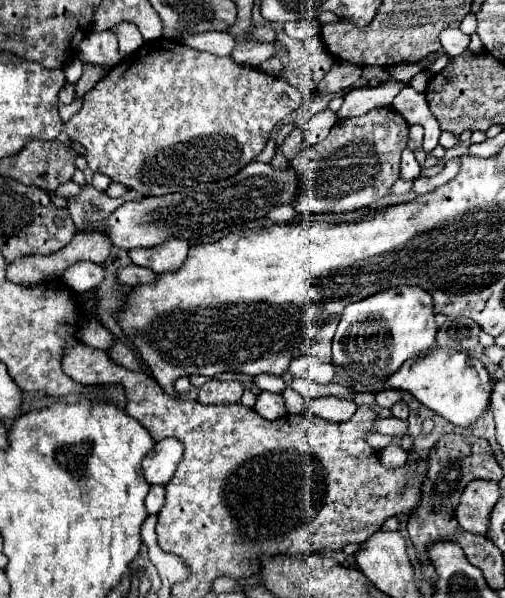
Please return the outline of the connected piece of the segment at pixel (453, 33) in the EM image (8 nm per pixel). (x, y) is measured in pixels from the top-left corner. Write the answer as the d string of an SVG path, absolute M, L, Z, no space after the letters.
M446 28L440 34L440 44L446 50L448 56L460 56L460 52L464 52L470 44L470 36L466 36L464 32L460 32L458 28Z

